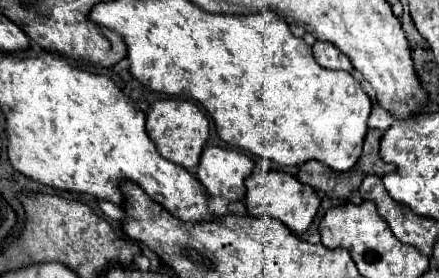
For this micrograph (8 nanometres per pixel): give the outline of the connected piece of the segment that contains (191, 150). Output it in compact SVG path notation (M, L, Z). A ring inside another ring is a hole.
M165 98L165 100L157 100L149 108L145 130L147 130L149 138L155 142L157 152L163 158L167 158L183 168L193 168L193 166L197 166L201 150L205 148L205 142L209 138L209 120L199 110L199 106L193 104L191 100Z

